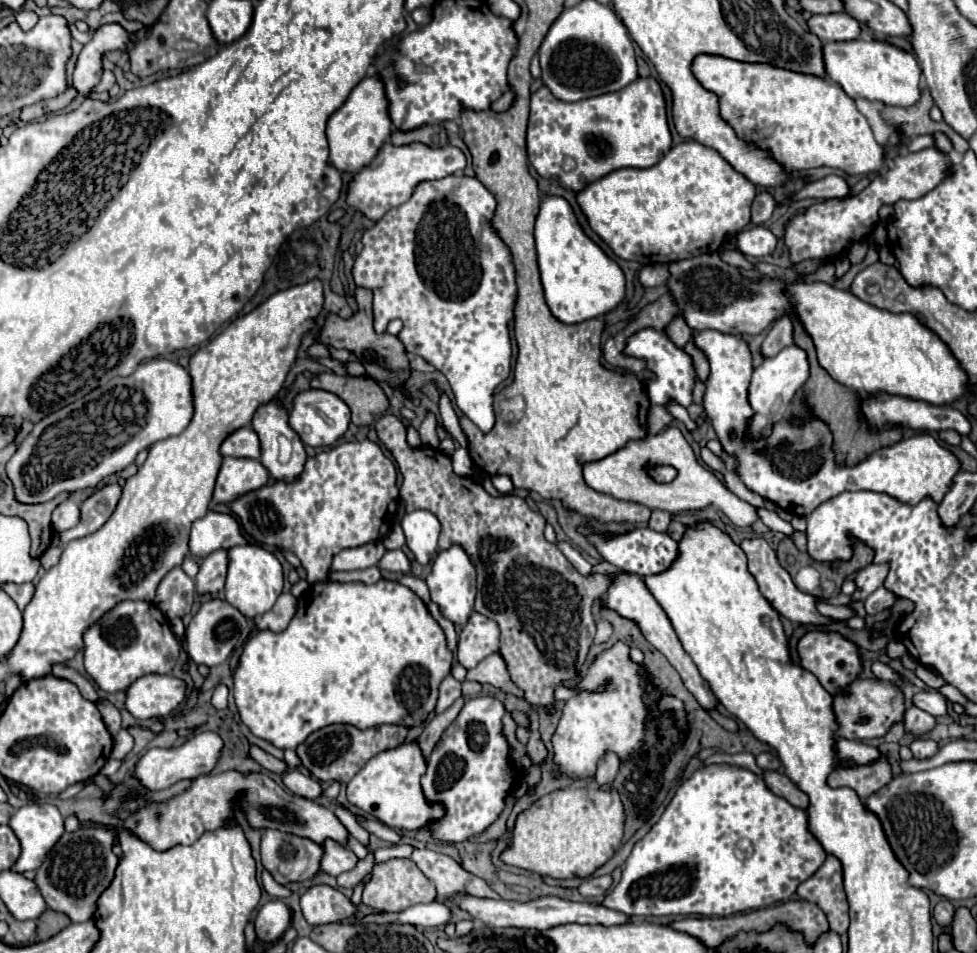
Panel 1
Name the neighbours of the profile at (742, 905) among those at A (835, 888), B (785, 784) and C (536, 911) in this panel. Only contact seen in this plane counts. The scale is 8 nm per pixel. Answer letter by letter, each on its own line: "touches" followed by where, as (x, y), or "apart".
A: touches (812, 874)
B: touches (781, 796)
C: touches (615, 909)

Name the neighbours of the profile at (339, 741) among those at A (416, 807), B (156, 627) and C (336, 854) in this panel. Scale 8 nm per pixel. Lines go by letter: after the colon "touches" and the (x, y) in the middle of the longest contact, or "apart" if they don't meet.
A: touches (374, 756)
B: apart
C: apart

